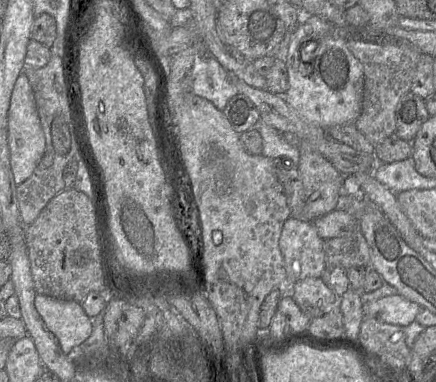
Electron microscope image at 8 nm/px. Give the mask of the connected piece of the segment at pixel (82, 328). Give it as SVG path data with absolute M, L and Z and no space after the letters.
M36 294L34 304L64 354L71 353L92 334L92 319L86 315L81 303Z

